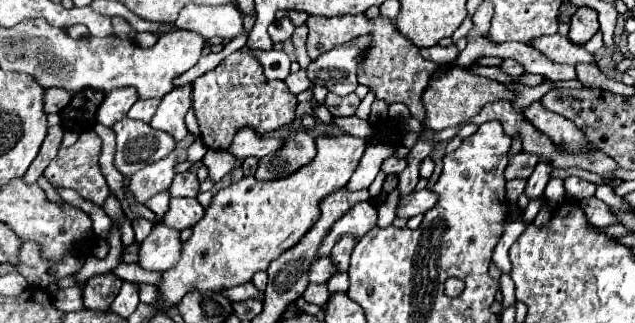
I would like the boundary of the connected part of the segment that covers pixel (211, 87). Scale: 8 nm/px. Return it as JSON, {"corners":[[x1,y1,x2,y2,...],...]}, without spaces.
{"corners":[[233,52,215,70,193,82,193,110,199,122,201,138,203,144,213,150,225,150,241,126,249,126,257,134,267,134,293,122,295,106,295,94,289,92,285,82,267,80,263,66,241,52]]}

